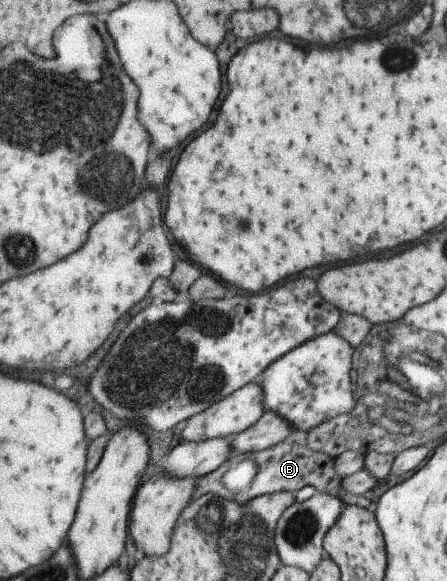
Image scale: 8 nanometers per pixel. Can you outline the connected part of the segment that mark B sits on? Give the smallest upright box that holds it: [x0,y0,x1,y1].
[192,438,363,505]

